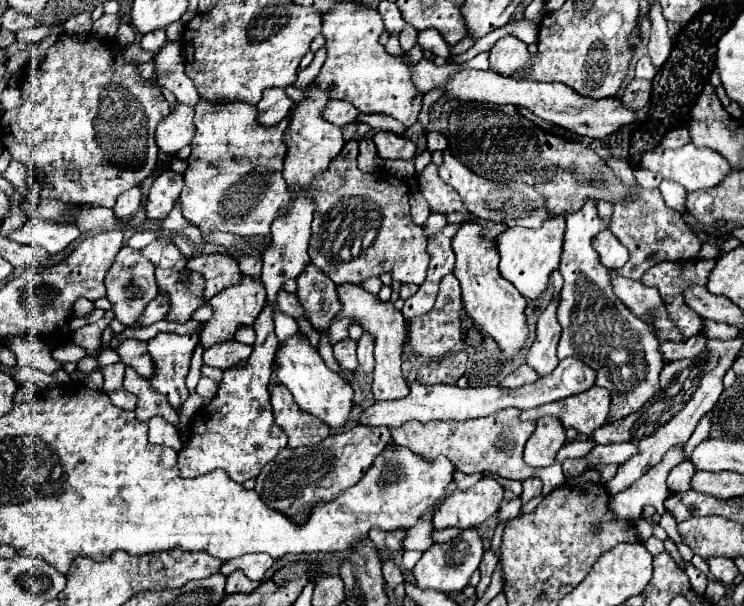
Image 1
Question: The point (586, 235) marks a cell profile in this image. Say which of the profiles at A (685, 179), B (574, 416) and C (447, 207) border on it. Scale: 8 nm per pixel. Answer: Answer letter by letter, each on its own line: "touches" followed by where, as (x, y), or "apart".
A: apart
B: touches (610, 398)
C: apart

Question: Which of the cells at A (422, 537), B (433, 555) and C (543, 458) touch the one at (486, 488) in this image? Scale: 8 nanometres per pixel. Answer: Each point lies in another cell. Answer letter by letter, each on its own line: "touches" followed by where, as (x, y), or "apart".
A: touches (431, 519)
B: touches (470, 526)
C: apart

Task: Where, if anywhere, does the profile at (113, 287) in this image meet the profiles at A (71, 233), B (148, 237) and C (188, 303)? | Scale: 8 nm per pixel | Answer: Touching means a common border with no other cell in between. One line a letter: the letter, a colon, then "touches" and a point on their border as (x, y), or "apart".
A: apart
B: touches (133, 248)
C: touches (154, 268)

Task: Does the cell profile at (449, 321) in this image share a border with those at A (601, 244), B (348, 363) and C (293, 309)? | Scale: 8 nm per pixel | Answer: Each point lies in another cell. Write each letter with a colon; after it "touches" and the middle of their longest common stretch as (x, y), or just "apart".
A: apart
B: apart
C: apart

